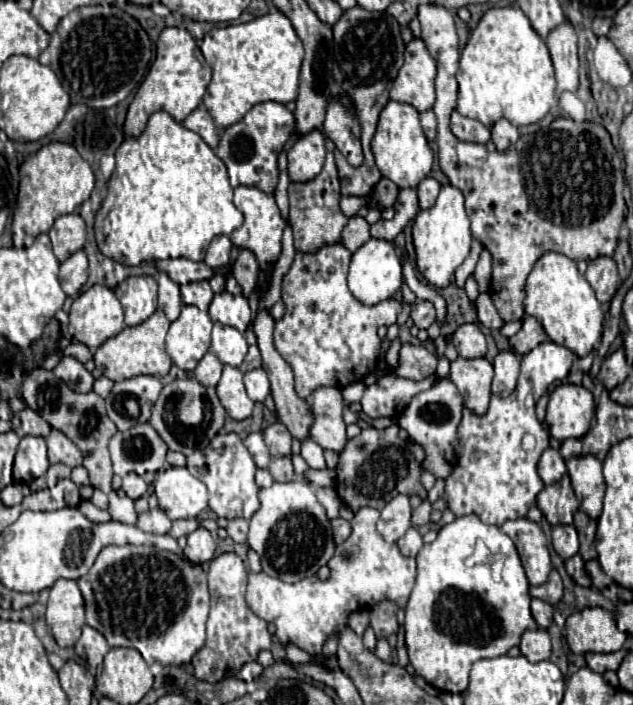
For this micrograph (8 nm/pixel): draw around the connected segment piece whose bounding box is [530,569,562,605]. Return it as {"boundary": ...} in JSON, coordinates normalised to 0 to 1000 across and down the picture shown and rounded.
{"boundary":[[[878,807],[869,810],[869,818],[859,830],[837,833],[837,847],[850,847],[869,858],[878,858],[888,850],[888,821]]]}

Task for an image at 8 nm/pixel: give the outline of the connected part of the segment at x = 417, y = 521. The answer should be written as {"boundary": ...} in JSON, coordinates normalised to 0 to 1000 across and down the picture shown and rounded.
{"boundary":[[[670,708],[670,711],[667,711],[667,716],[664,716],[664,719],[657,719],[657,722],[651,725],[651,742],[654,742],[657,748],[679,742],[679,725],[682,725],[679,711],[676,711],[676,708]]]}

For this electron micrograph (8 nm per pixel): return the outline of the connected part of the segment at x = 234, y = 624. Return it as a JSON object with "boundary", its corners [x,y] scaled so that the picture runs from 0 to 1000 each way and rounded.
{"boundary":[[[351,784],[332,796],[329,833],[332,833],[332,872],[325,887],[325,912],[303,932],[306,960],[325,969],[344,969],[357,960],[373,960],[385,940],[404,938],[408,926],[427,921],[430,901],[420,892],[420,881],[408,878],[389,858],[385,841],[392,827],[392,810],[385,796],[373,784]]]}

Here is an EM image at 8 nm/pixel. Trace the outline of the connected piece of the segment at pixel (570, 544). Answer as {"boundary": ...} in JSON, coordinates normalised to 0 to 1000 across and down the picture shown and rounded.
{"boundary":[[[882,745],[872,750],[875,782],[894,796],[913,784],[913,759],[904,745]]]}

